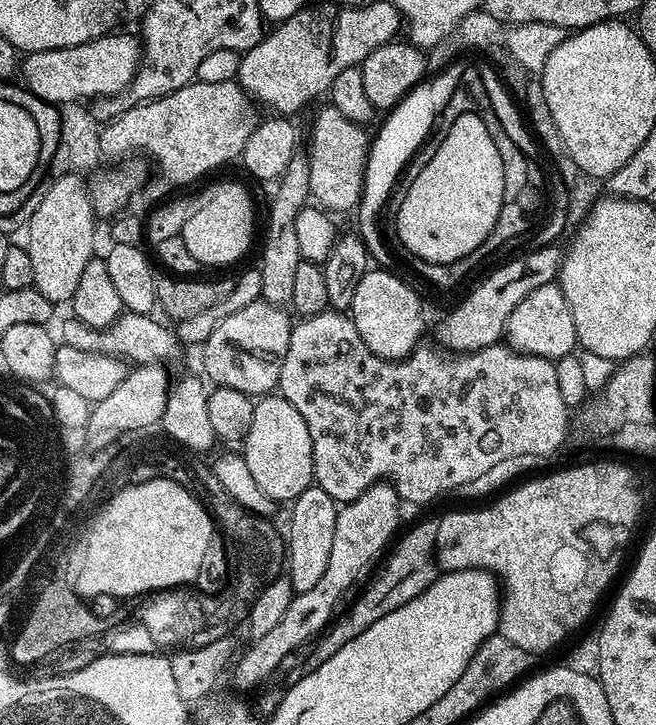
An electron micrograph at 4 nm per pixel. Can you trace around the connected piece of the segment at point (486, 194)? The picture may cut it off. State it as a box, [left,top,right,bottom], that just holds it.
[398,116,504,264]

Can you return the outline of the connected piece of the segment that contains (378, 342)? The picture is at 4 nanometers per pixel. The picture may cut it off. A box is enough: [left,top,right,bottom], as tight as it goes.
[350,270,424,360]

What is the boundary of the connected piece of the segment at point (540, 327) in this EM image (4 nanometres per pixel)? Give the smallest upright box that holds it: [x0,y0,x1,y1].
[506,283,577,362]

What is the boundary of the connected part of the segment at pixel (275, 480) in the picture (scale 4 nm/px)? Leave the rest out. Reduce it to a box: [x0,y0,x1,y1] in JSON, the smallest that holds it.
[242,394,313,502]

